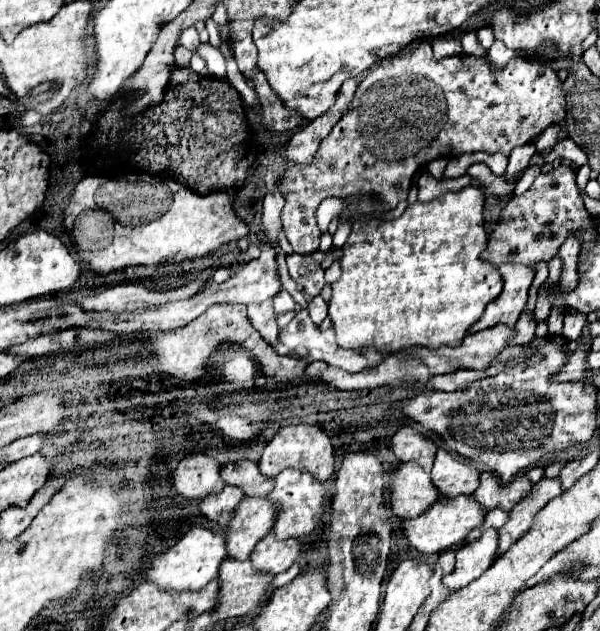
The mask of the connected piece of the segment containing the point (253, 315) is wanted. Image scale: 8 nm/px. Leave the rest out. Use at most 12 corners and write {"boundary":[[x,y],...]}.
{"boundary":[[273,301],[251,303],[249,319],[269,345],[277,341]]}

